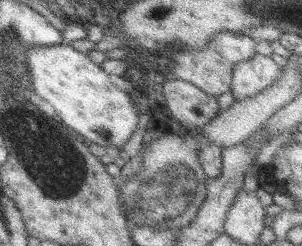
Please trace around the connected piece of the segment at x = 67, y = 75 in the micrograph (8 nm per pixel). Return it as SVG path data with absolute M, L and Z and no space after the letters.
M54 44L53 46L32 46L25 53L25 66L29 74L31 90L48 102L54 112L54 118L59 120L67 128L77 133L86 143L99 144L108 151L121 150L122 146L129 140L129 136L137 130L140 111L133 104L127 92L117 89L109 81L109 76L93 64L88 55L73 49L73 47Z

